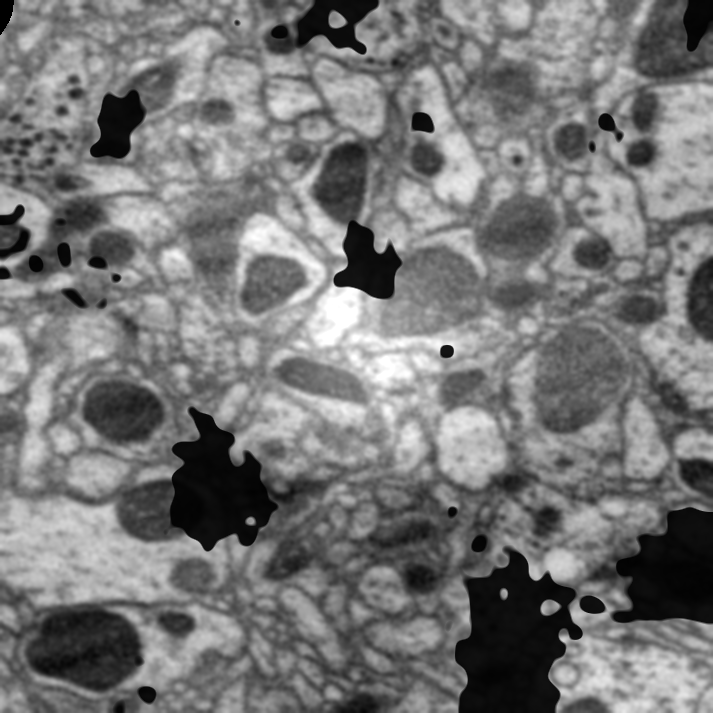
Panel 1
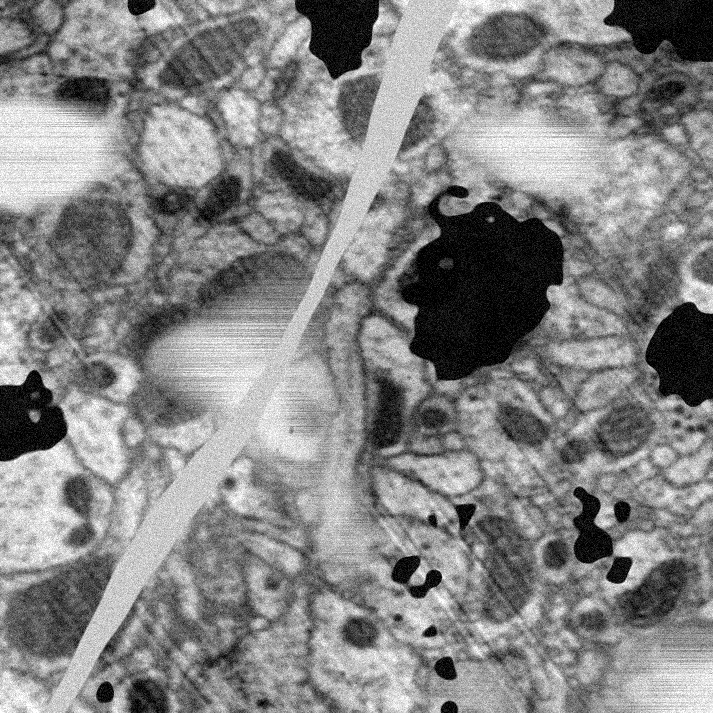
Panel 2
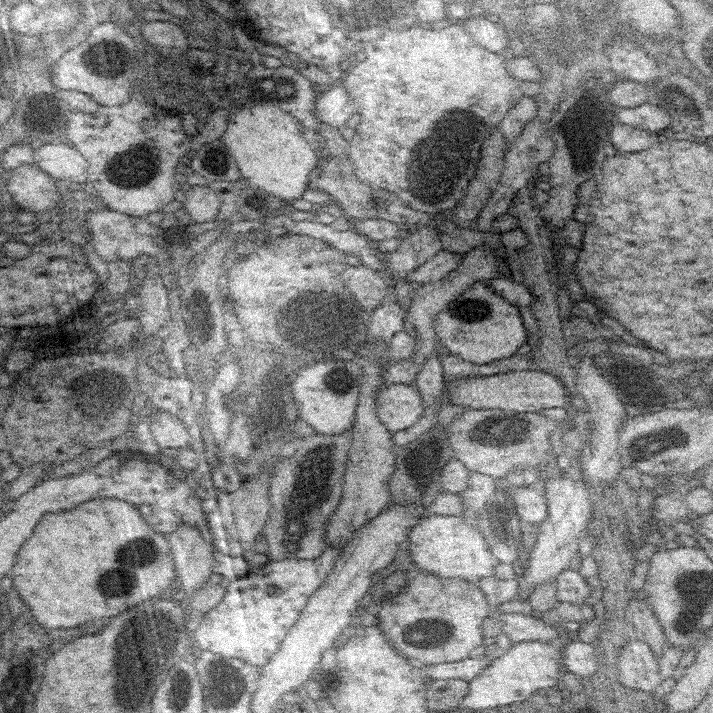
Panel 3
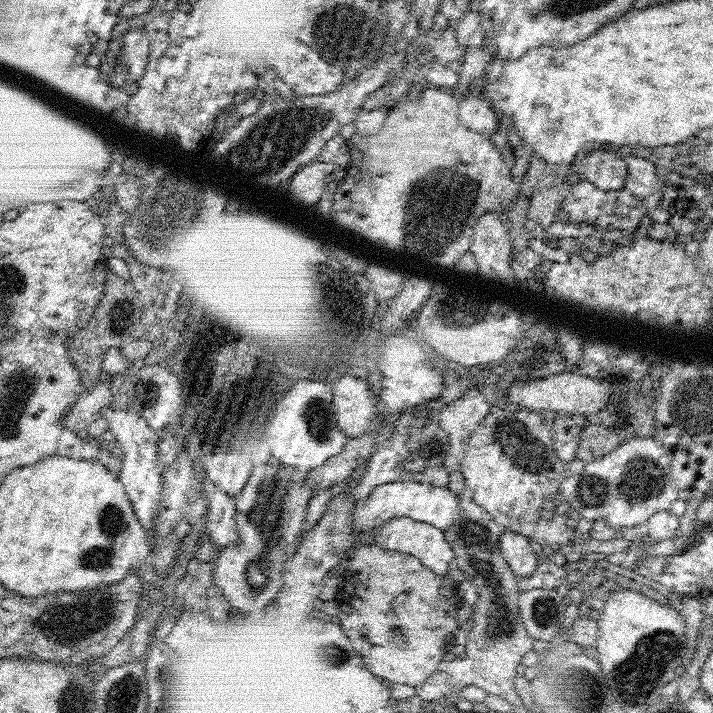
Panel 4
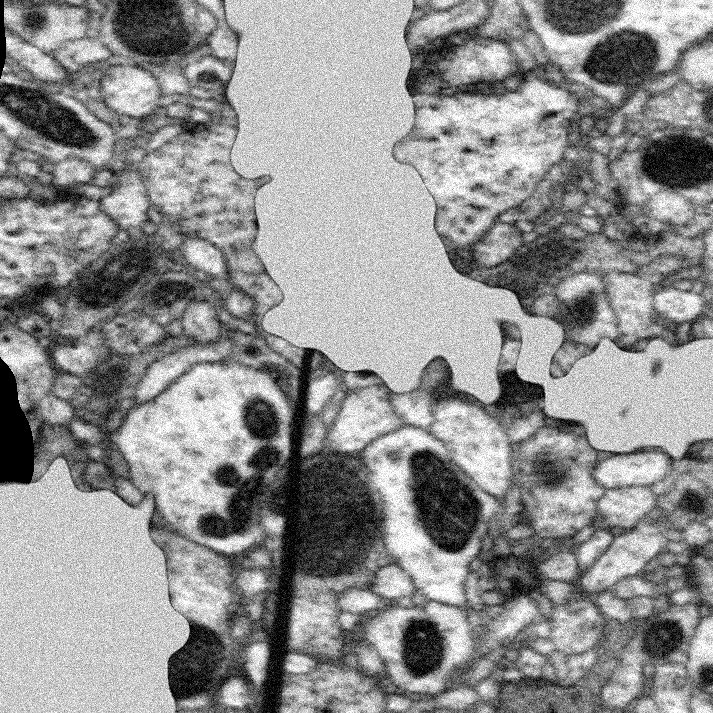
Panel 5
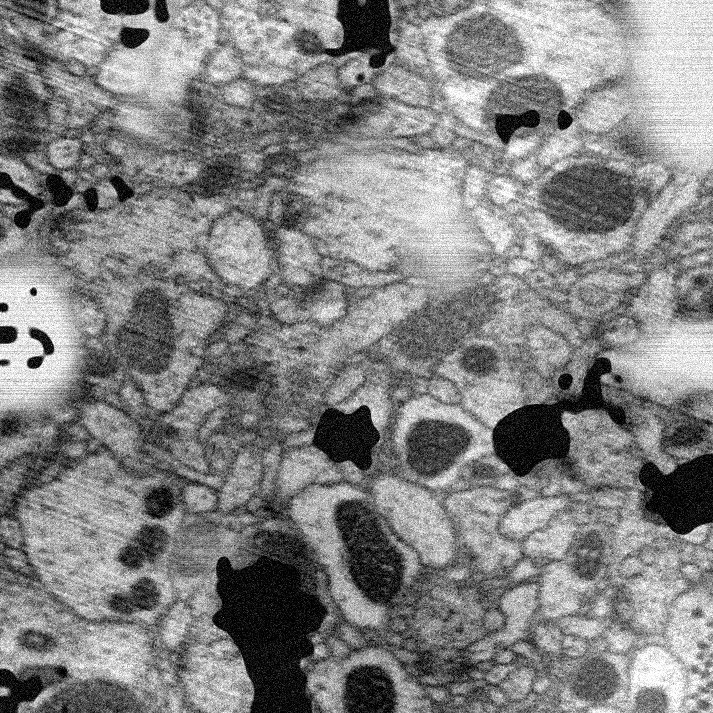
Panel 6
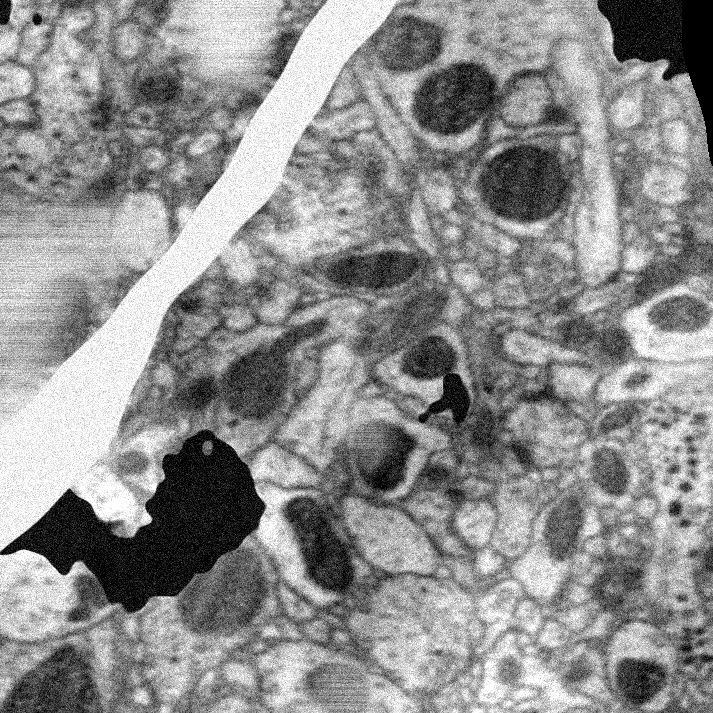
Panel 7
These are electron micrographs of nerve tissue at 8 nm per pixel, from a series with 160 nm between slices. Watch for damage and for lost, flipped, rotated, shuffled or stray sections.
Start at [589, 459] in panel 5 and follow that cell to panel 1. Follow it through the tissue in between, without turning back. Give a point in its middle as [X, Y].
[316, 128]

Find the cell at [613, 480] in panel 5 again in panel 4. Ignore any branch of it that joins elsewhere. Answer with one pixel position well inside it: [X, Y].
[438, 506]

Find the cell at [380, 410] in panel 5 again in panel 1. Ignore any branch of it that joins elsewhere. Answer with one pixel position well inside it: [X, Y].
[414, 200]

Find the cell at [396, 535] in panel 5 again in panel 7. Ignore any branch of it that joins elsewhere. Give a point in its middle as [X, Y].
[315, 555]

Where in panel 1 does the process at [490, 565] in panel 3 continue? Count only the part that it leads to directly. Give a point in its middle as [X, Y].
[357, 101]

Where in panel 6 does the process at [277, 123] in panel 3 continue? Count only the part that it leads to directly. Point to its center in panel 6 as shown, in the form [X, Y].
[238, 249]

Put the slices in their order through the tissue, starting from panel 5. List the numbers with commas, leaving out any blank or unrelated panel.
5, 6, 7, 1, 2, 4, 3

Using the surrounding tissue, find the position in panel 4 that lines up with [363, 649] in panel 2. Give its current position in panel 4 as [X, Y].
[340, 673]

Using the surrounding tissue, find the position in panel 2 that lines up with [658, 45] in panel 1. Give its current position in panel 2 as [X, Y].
[92, 590]

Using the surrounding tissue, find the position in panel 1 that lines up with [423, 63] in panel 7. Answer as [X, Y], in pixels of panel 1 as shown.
[184, 552]

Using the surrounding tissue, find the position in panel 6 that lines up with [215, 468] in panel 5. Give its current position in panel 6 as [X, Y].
[119, 543]

